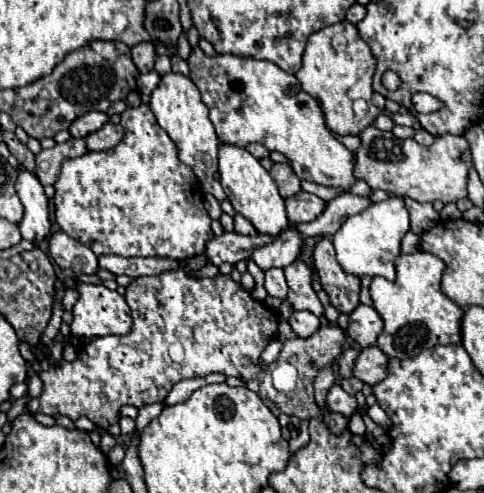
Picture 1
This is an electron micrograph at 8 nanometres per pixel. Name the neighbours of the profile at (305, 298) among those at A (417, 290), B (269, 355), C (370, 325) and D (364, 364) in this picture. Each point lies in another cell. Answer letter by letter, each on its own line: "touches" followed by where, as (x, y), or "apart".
A: apart
B: apart
C: apart
D: apart

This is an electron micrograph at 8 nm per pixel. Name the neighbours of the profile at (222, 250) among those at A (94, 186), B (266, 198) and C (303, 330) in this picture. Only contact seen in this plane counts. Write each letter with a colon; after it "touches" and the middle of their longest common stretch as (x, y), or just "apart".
A: touches (205, 244)
B: touches (266, 234)
C: apart

